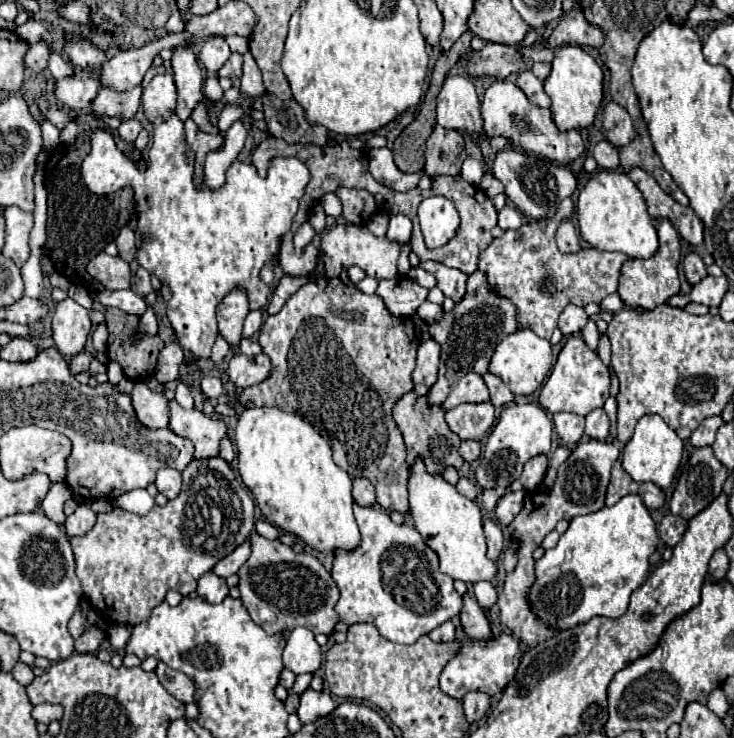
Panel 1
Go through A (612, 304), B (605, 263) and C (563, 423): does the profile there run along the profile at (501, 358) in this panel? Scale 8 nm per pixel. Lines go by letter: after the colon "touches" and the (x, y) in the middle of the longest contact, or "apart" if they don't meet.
A: apart
B: touches (535, 333)
C: apart

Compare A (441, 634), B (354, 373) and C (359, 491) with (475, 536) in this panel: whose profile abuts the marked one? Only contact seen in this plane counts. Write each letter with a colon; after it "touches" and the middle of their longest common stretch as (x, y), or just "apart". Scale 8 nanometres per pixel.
A: apart
B: touches (407, 490)
C: apart

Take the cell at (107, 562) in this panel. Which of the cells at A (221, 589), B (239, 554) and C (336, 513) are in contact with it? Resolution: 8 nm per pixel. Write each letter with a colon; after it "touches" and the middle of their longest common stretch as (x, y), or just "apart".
A: touches (201, 576)
B: touches (229, 552)
C: touches (246, 487)

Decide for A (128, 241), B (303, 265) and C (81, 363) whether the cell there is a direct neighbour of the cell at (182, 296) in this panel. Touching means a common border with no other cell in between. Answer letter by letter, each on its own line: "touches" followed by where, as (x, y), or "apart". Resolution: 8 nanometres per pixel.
A: touches (136, 248)
B: touches (279, 246)
C: apart

